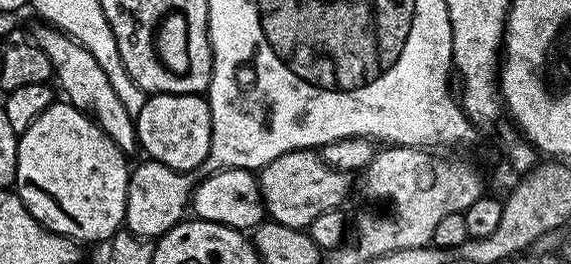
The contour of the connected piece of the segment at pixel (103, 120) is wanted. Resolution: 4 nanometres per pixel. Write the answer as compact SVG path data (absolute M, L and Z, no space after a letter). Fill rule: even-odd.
M40 23L38 25L32 31L33 39L49 57L58 87L60 83L60 87L65 93L63 95L65 100L98 123L99 127L111 137L111 140L124 154L130 155L134 149L137 150L135 118L119 100L118 93L107 80L106 73L95 61L94 55L51 24Z

